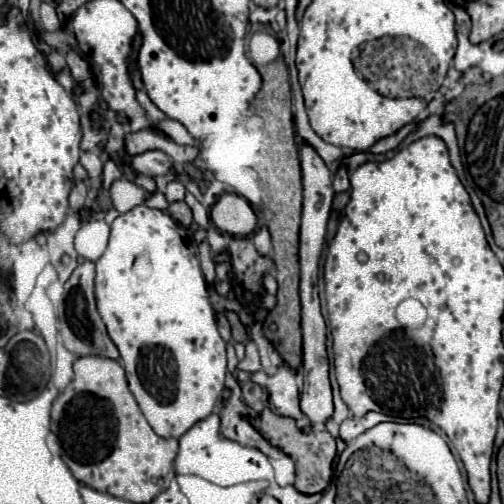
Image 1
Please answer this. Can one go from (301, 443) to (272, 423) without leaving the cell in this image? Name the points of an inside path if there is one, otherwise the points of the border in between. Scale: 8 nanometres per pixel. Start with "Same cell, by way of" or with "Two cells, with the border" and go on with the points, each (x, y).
Same cell, by way of (293, 436)

